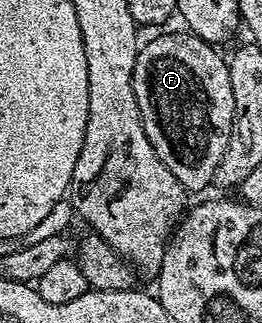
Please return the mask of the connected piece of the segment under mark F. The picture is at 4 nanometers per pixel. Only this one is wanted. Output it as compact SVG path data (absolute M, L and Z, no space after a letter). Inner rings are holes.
M180 30L172 36L159 36L135 53L133 70L133 94L135 111L143 123L143 138L157 150L157 158L173 174L177 182L188 193L199 192L202 188L212 187L215 172L225 158L231 141L231 131L235 121L233 85L229 82L228 61L218 56L216 49L201 38Z

